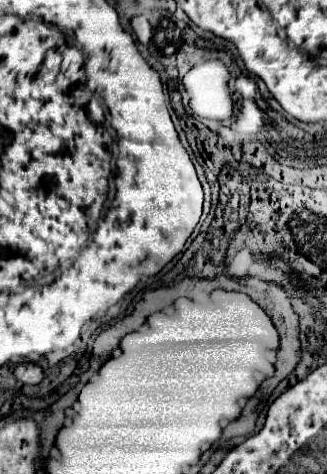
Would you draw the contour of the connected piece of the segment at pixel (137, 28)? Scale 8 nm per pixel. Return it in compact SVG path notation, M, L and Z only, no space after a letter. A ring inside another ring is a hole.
M137 16L137 18L133 18L133 20L131 20L131 28L133 28L133 32L137 34L137 38L139 38L141 44L149 44L149 40L153 38L151 24L149 24L149 20L147 20L145 16Z

